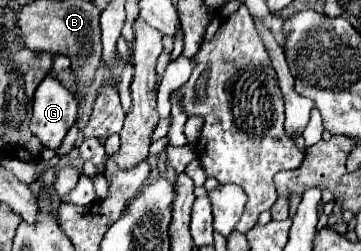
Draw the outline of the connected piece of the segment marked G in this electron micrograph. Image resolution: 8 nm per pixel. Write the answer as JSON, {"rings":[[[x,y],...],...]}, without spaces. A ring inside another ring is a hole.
{"rings":[[[52,75],[44,77],[34,93],[30,131],[44,147],[58,149],[66,131],[76,123],[74,95]]]}

